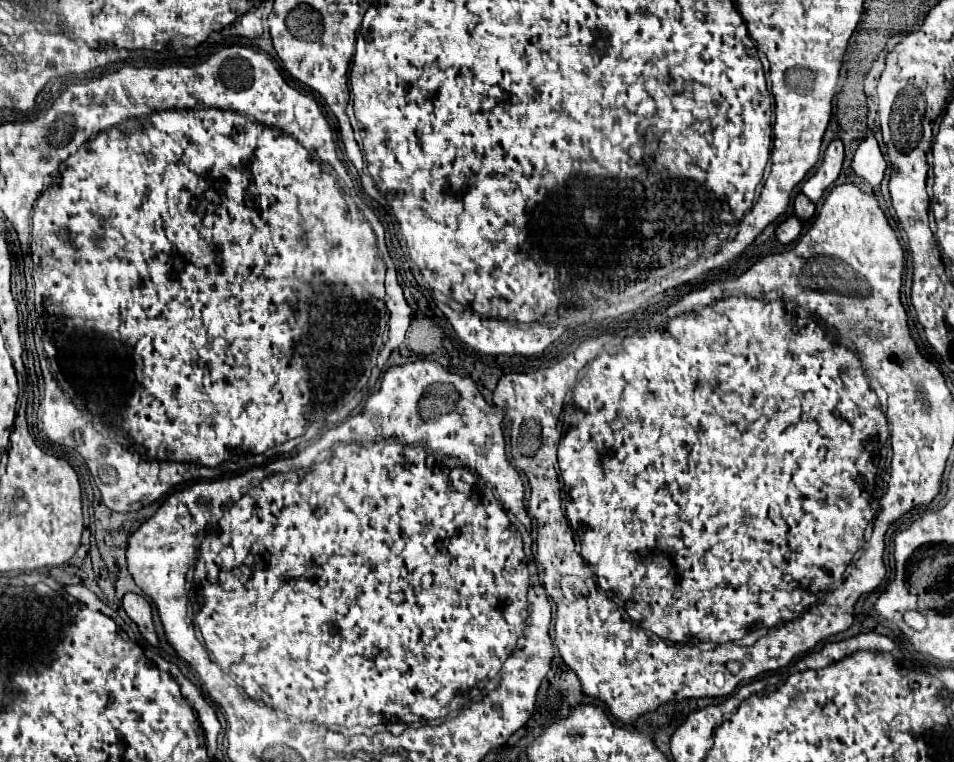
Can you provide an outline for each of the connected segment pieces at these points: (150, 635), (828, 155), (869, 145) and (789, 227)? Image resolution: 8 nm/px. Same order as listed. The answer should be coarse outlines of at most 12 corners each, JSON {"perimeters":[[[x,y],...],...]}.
{"perimeters":[[[127,593],[123,609],[141,635],[157,647],[151,605],[143,595]],[[835,137],[821,165],[803,185],[803,193],[819,201],[839,177],[843,141]],[[867,137],[855,151],[853,171],[879,187],[885,159],[875,137]],[[795,215],[777,227],[777,239],[783,245],[795,241],[803,221]]]}

